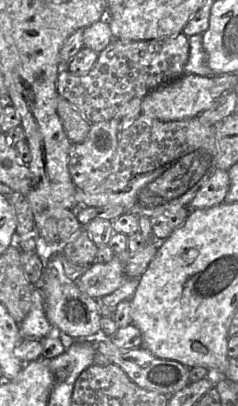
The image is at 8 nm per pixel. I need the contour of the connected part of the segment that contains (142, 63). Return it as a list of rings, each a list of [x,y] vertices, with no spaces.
[[[183,33],[152,40],[113,39],[111,43],[98,53],[93,68],[83,76],[75,76],[68,70],[59,72],[56,91],[59,96],[70,102],[88,122],[109,121],[119,108],[133,98],[144,98],[149,92],[184,74],[184,67],[189,59],[189,37]]]

